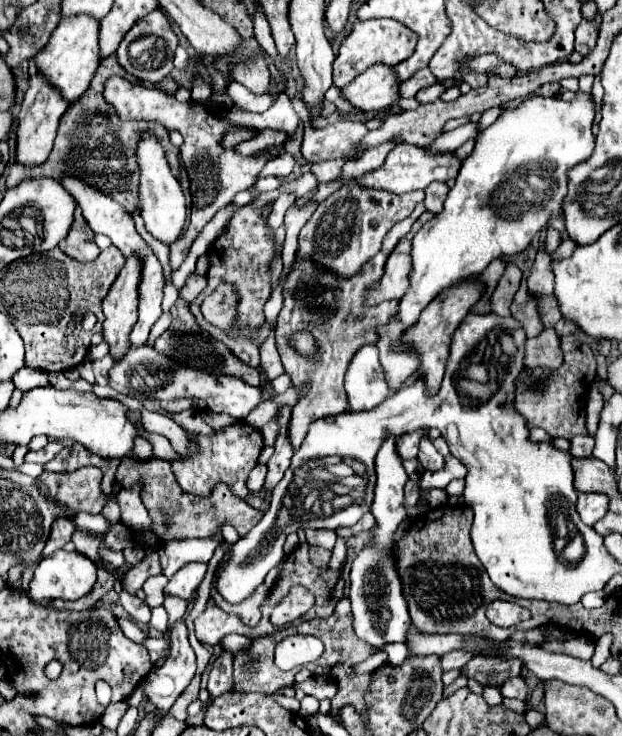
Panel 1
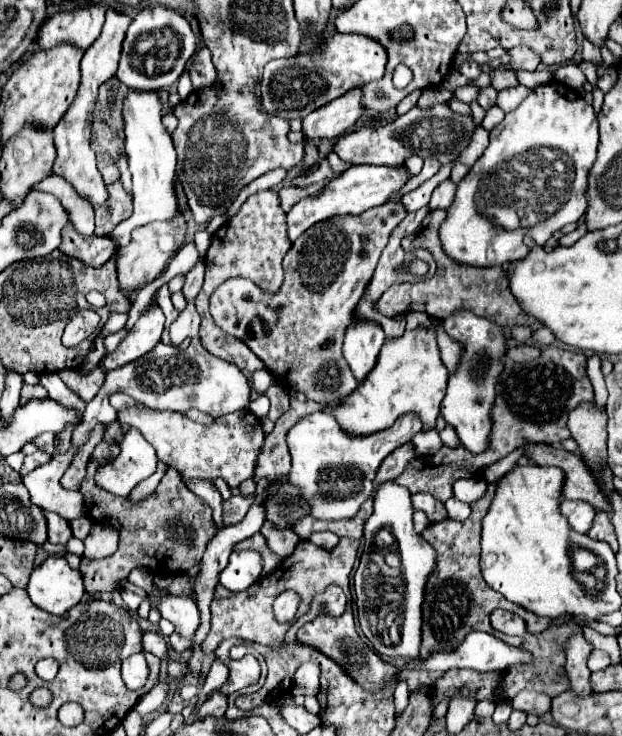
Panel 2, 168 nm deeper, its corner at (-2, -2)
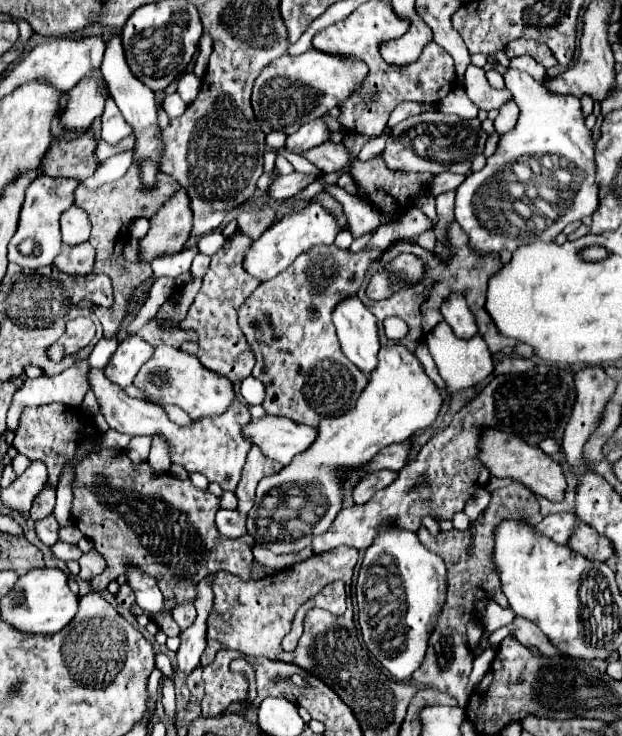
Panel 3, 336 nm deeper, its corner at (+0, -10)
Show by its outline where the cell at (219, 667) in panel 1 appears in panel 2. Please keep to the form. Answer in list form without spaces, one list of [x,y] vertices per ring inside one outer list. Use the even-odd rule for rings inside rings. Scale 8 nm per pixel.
[[[211,693],[211,695],[207,697],[207,701],[201,705],[199,717],[205,717],[205,715],[223,717],[223,715],[225,715],[225,709],[227,709],[227,697],[221,695],[221,693]]]

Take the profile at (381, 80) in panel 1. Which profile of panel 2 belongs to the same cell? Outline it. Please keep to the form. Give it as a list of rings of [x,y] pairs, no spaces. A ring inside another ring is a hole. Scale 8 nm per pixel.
[[[361,89],[349,91],[347,95],[319,107],[319,111],[309,113],[303,119],[301,133],[307,139],[335,139],[349,131],[363,113],[361,105]]]

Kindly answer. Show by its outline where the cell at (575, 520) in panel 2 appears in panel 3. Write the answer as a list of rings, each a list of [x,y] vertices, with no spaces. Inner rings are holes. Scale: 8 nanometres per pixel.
[[[553,513],[543,517],[543,521],[537,525],[537,531],[541,535],[551,537],[555,543],[569,543],[569,535],[573,533],[573,527],[577,527],[579,519],[575,513]]]

